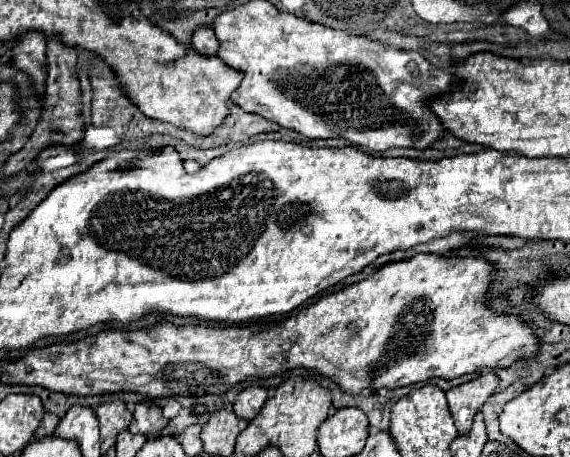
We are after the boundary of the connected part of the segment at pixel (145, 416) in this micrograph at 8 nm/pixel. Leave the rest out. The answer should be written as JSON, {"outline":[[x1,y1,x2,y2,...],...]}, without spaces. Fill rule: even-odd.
{"outline":[[140,403,134,409,134,419,132,419,128,431,134,433,134,435,154,437,166,425,168,425,168,419,162,415,162,409,158,405,144,405,144,403]]}

